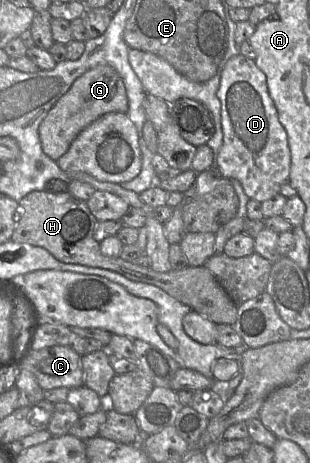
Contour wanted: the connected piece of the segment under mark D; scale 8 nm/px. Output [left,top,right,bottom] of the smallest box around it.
[216,53,290,202]

